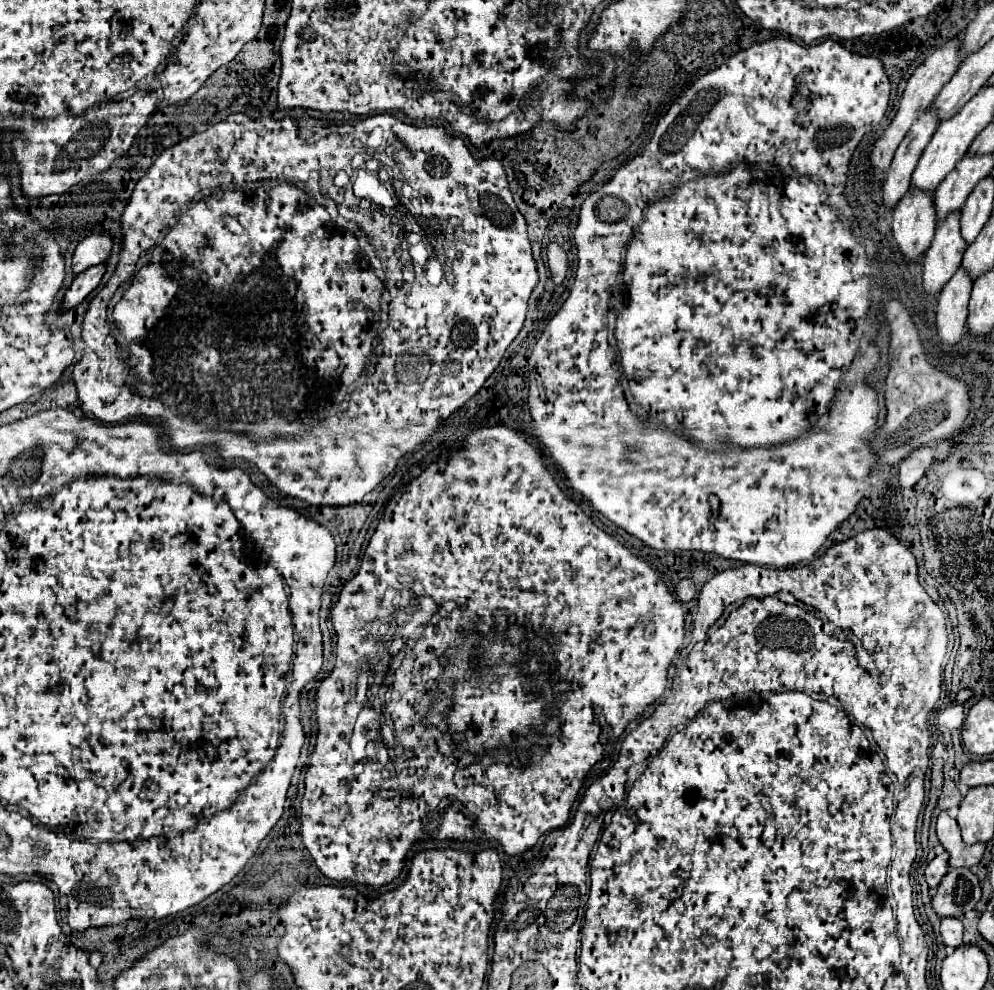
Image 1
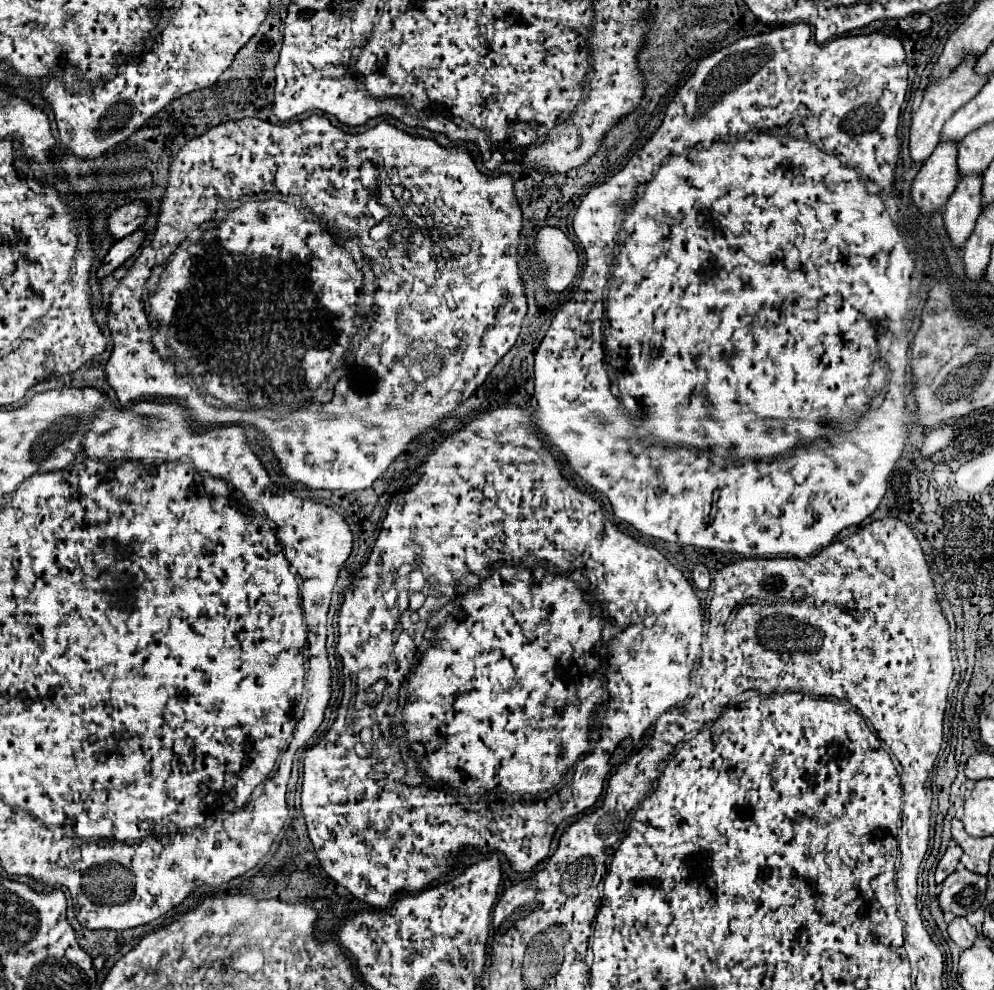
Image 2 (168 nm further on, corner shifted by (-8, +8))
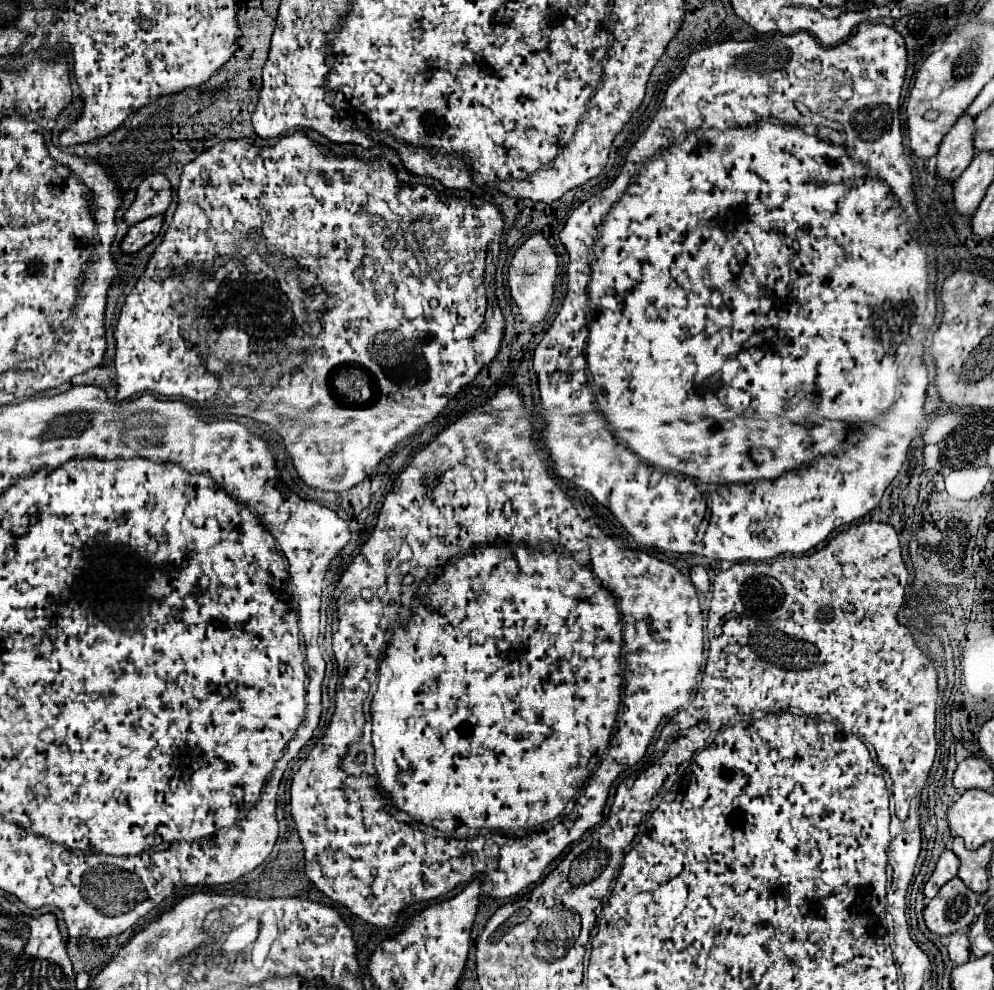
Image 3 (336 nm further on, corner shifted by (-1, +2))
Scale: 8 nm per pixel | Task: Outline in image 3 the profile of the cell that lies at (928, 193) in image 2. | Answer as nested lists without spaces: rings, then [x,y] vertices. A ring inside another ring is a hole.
[[[965,115],[953,125],[939,145],[935,175],[941,181],[955,181],[971,163],[975,153],[969,141],[973,141],[973,119]]]

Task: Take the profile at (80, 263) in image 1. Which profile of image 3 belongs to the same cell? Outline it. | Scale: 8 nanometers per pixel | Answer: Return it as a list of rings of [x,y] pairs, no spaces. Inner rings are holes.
[[[161,173],[149,175],[147,179],[141,181],[135,201],[125,211],[123,221],[129,227],[133,227],[139,221],[145,221],[155,215],[163,215],[167,211],[169,203],[171,203],[171,185],[165,179],[165,175],[161,175]]]

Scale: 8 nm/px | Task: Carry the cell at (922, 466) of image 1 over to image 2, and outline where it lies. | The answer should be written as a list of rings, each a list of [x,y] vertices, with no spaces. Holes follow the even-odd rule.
[[[944,423],[944,425],[936,427],[936,429],[930,429],[930,431],[926,433],[926,439],[924,439],[922,455],[924,455],[924,457],[934,455],[936,451],[944,449],[952,439],[954,439],[954,429],[952,429],[952,425],[946,425],[946,423]]]

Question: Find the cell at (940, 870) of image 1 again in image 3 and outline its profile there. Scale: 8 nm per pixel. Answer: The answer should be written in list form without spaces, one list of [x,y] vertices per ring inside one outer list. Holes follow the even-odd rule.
[[[945,849],[943,855],[939,857],[939,861],[937,861],[937,867],[935,867],[931,879],[925,885],[925,899],[929,901],[931,897],[935,897],[937,891],[941,889],[941,885],[945,885],[949,879],[953,879],[957,875],[957,869],[959,869],[957,855],[953,851]]]

